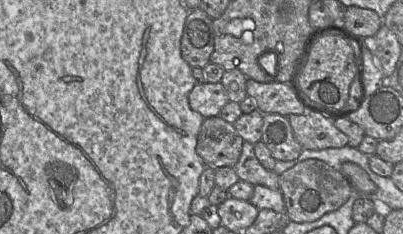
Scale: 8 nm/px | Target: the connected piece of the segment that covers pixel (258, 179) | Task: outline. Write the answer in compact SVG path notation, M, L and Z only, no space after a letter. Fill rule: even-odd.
M244 141L234 170L239 180L246 181L253 186L262 185L270 189L279 189L279 175L260 164L255 156L253 144L249 142Z

